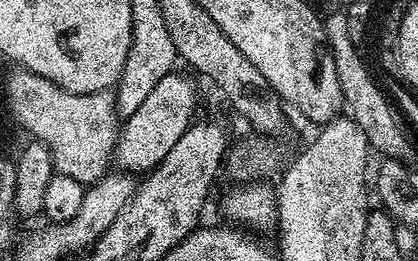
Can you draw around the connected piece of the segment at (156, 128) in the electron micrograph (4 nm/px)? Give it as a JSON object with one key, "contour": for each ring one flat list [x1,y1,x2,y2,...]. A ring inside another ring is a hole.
{"contour":[[180,71,167,74,153,90,147,94,147,99,139,103,135,115,124,118,117,135,117,146,113,152,113,160,118,170,134,175,144,175,153,169,179,139,188,131,195,120,197,109,197,89,189,77,184,77]]}

